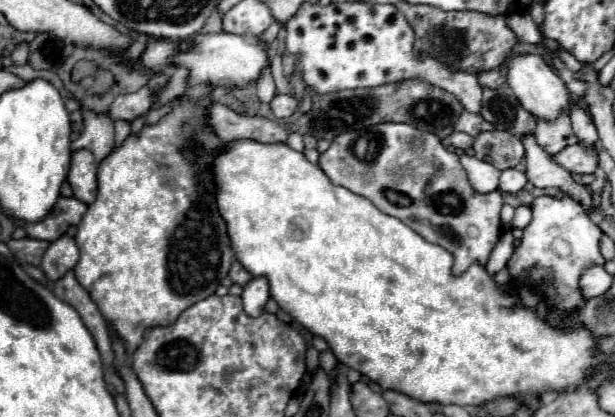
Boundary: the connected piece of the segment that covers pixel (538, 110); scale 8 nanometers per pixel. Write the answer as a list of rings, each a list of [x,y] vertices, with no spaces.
[[[516,56],[508,60],[508,86],[518,96],[520,104],[540,120],[554,122],[560,114],[570,112],[574,104],[574,96],[568,92],[566,84],[558,78],[552,66],[542,56]]]

